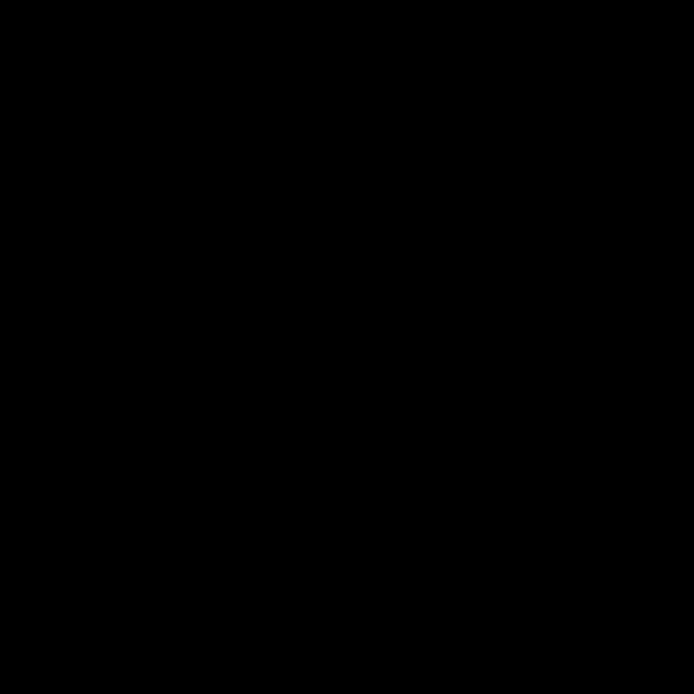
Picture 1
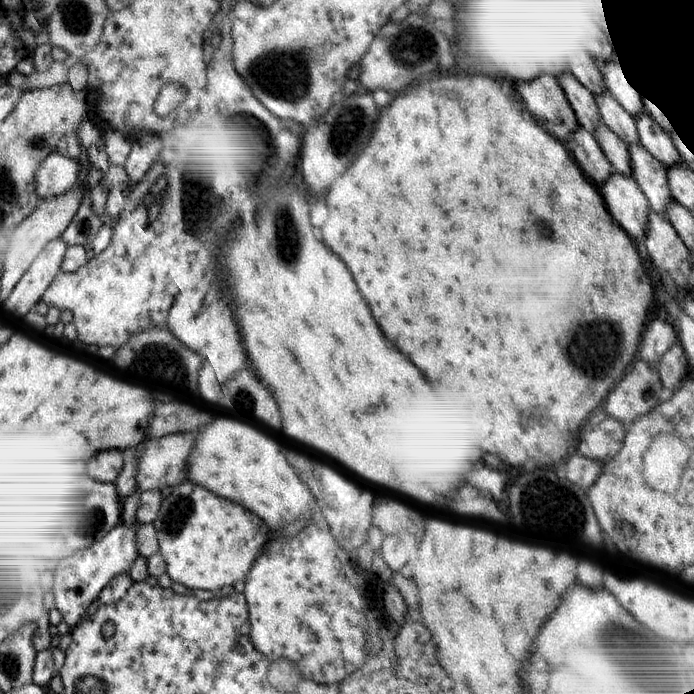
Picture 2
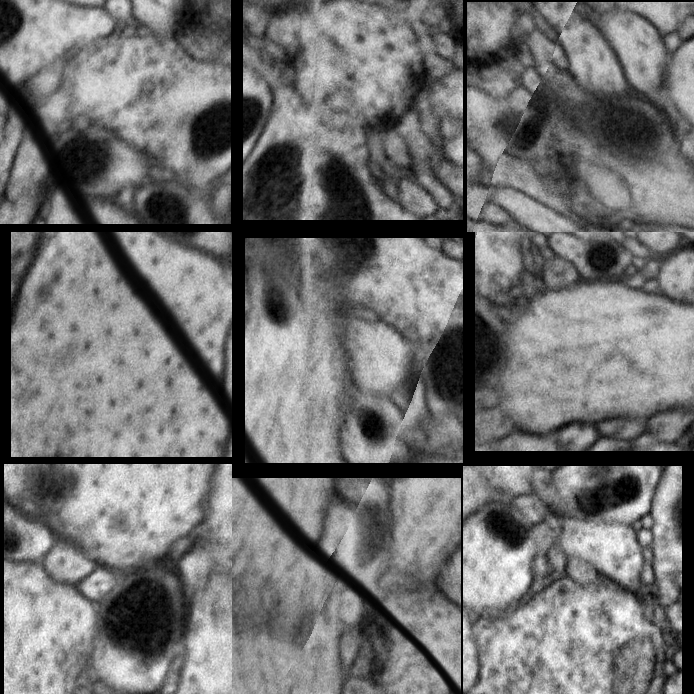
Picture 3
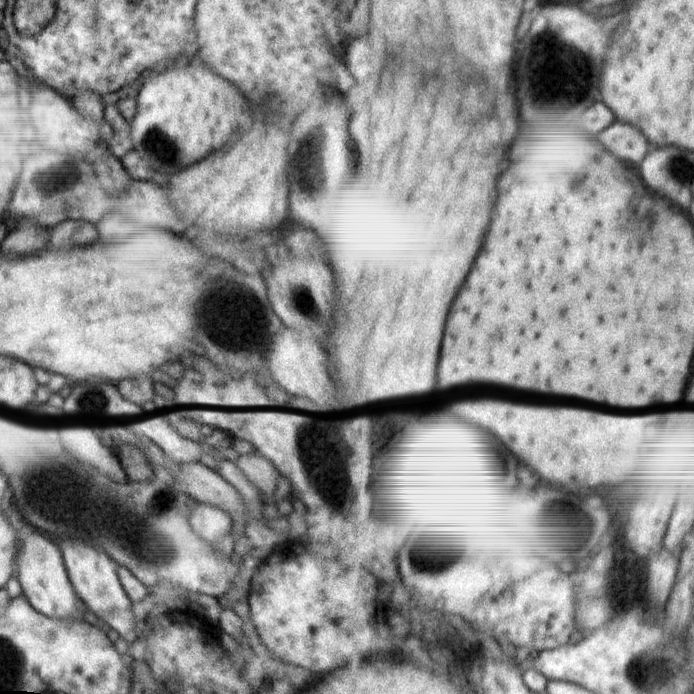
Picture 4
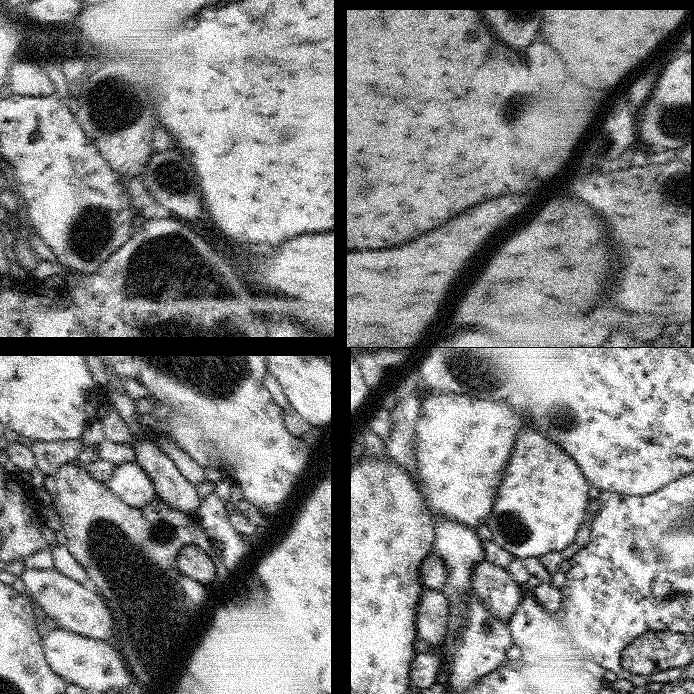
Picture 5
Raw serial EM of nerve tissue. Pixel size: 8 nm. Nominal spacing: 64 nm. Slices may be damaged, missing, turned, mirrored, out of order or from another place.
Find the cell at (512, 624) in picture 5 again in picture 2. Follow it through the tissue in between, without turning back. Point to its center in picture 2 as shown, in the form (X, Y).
(80, 576)

